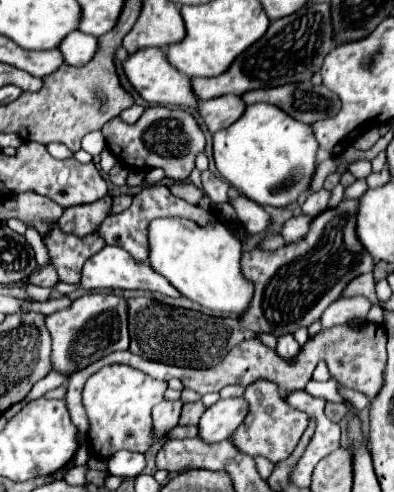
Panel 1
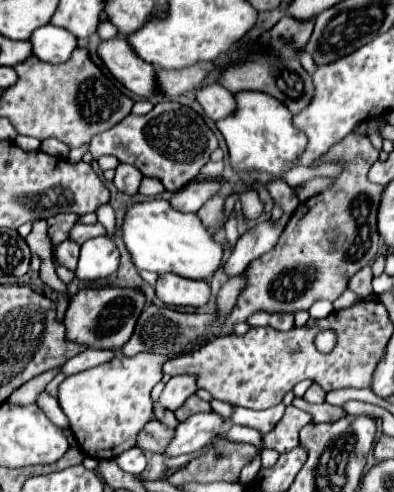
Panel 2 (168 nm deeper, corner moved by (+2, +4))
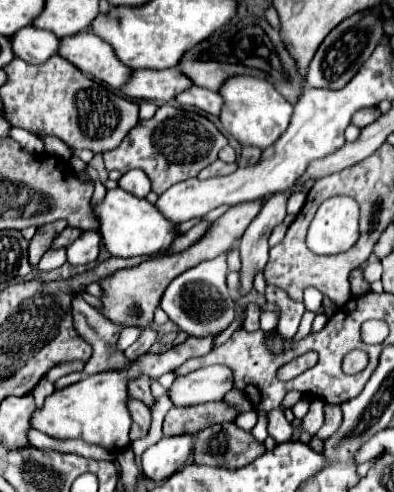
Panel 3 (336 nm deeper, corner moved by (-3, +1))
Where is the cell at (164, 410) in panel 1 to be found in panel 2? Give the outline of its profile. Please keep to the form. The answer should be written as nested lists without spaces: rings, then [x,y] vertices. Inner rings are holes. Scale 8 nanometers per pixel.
[[[193,374],[173,376],[173,378],[165,384],[159,402],[161,402],[161,406],[167,408],[167,410],[177,410],[179,406],[183,406],[183,402],[185,402],[191,394],[197,392],[197,388],[199,388],[199,386],[197,386],[197,376],[193,376]]]

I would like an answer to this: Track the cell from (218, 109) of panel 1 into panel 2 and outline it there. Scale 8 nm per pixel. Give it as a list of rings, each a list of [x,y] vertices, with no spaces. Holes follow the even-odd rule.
[[[217,82],[205,84],[203,88],[199,88],[197,102],[203,106],[205,114],[211,120],[221,120],[223,116],[229,116],[229,112],[233,112],[233,108],[235,108],[233,94],[225,88],[221,88],[221,84],[217,84]]]

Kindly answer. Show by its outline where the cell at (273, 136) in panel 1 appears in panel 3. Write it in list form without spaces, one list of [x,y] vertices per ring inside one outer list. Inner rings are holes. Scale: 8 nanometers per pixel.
[[[246,75],[232,77],[222,85],[220,95],[224,97],[220,121],[222,121],[224,129],[244,147],[250,145],[250,147],[266,149],[290,125],[292,105],[286,99],[282,99],[282,95],[278,91],[274,91],[274,87],[270,87],[270,83],[266,83],[264,79],[252,79]]]

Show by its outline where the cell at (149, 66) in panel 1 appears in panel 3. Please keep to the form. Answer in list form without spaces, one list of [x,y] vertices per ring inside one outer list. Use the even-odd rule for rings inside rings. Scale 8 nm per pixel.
[[[90,31],[64,37],[58,55],[68,59],[80,71],[92,75],[94,79],[106,81],[116,89],[122,89],[122,83],[126,83],[126,75],[130,75],[132,71],[130,67],[122,65],[122,61],[114,55],[114,49],[104,39],[98,39],[98,35]]]

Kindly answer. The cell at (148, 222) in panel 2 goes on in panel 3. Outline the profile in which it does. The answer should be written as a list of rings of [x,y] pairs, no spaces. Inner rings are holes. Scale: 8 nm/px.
[[[120,187],[108,189],[104,201],[92,209],[100,219],[100,235],[104,239],[104,245],[114,257],[166,257],[174,239],[180,235],[178,223],[166,221],[156,205],[148,203],[146,199],[138,199]]]

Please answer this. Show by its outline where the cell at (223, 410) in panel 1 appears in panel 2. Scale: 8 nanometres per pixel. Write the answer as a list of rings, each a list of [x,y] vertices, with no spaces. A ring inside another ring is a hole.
[[[215,412],[189,416],[185,422],[177,424],[175,434],[173,434],[171,442],[167,444],[163,456],[175,458],[181,454],[197,452],[199,448],[209,444],[219,434],[221,424],[223,424],[223,418]]]

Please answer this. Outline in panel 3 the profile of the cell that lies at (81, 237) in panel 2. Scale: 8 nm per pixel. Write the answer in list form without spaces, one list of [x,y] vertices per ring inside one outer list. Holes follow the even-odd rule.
[[[62,247],[62,249],[54,249],[54,251],[50,251],[50,253],[46,253],[42,259],[40,259],[40,263],[38,263],[38,269],[56,269],[56,267],[60,267],[60,265],[64,265],[66,263],[66,247]]]

